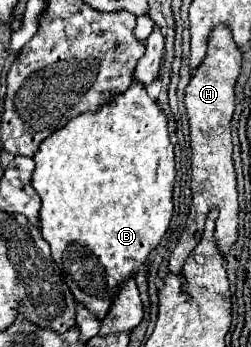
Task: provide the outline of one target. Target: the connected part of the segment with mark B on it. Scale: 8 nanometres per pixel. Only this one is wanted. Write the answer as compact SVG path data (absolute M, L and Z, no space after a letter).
M133 82L133 86L129 86L129 90L125 94L119 94L113 98L111 106L103 106L99 112L85 112L77 118L73 118L65 128L57 130L53 136L49 136L41 148L37 150L37 154L33 156L35 160L35 172L33 172L33 188L37 190L37 194L41 196L41 234L43 238L49 242L51 246L51 256L57 262L57 266L63 272L65 282L69 284L75 300L79 304L83 304L93 316L97 316L99 320L105 318L105 314L109 312L109 306L113 304L119 286L131 278L145 262L145 258L149 256L149 252L161 242L171 214L173 214L173 180L175 180L175 156L173 156L173 144L169 140L169 132L167 132L167 118L161 110L161 106L157 102L153 102L145 88L139 82Z

